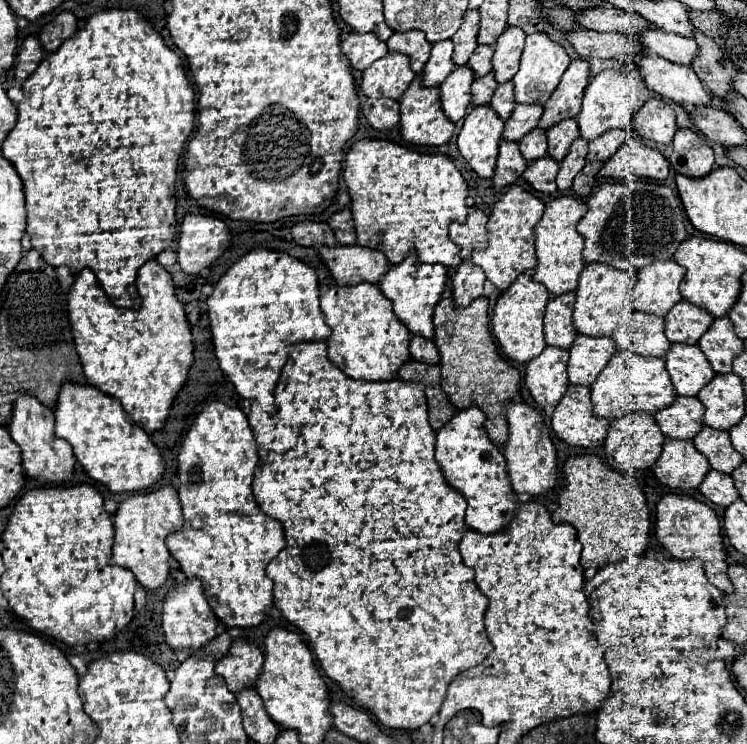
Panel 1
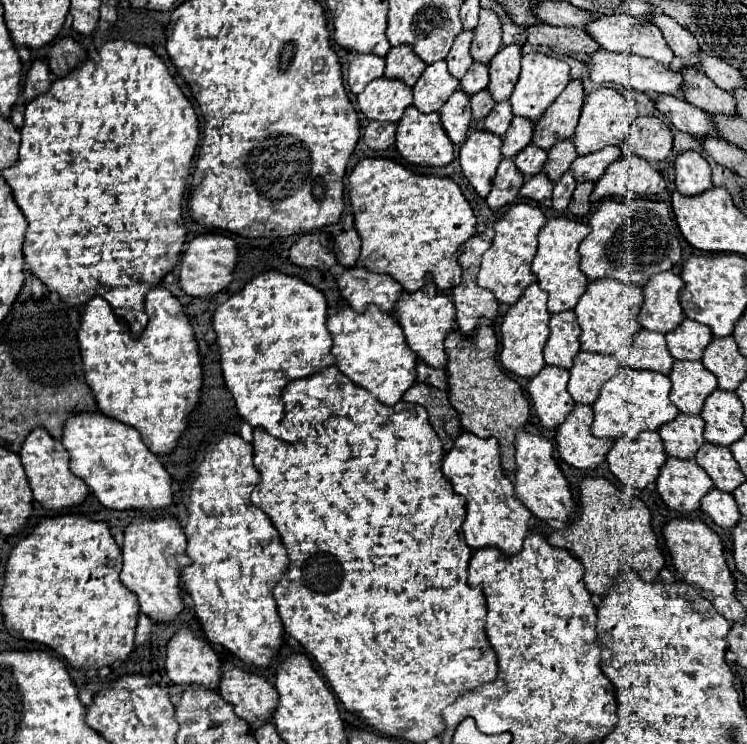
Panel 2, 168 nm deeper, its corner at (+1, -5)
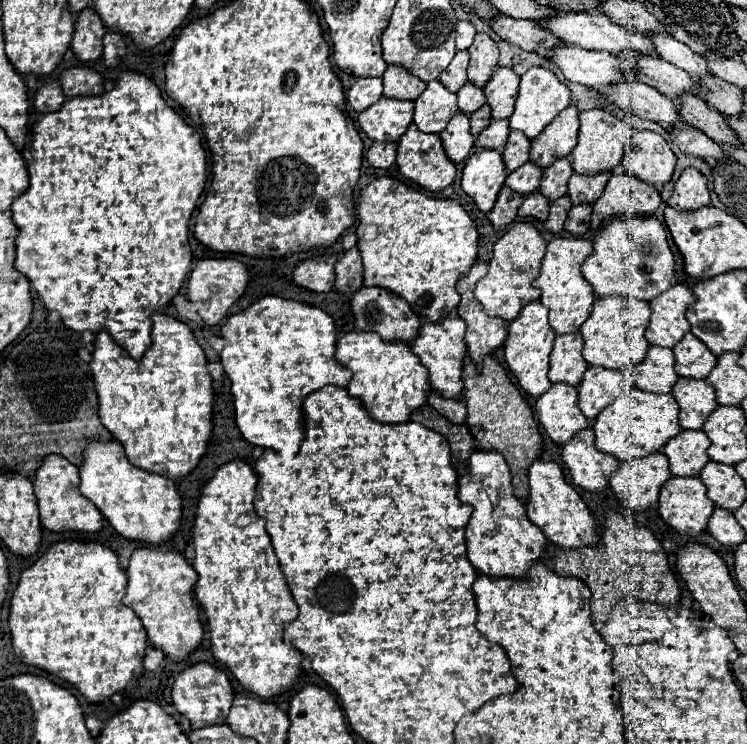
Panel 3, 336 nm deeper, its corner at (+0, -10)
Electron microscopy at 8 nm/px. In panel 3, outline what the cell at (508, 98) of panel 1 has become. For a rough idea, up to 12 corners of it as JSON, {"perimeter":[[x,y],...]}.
{"perimeter":[[492,120],[476,146],[504,150],[508,120]]}

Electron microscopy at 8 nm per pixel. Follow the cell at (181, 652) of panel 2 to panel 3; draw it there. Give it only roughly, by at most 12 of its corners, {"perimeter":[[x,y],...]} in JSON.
{"perimeter":[[208,662],[184,668],[172,702],[194,728],[226,722],[226,672]]}

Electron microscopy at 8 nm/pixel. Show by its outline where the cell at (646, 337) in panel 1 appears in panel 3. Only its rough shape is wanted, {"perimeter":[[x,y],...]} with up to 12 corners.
{"perimeter":[[650,346],[632,370],[638,388],[668,394],[678,380],[672,350]]}

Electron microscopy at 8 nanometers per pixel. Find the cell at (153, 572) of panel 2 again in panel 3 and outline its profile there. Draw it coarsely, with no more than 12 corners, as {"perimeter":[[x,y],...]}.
{"perimeter":[[174,548],[132,552],[124,604],[174,662],[204,634],[198,574]]}

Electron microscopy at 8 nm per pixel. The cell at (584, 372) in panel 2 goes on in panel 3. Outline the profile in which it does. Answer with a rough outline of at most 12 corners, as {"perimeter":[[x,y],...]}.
{"perimeter":[[588,366],[578,406],[594,420],[622,392],[622,372]]}

